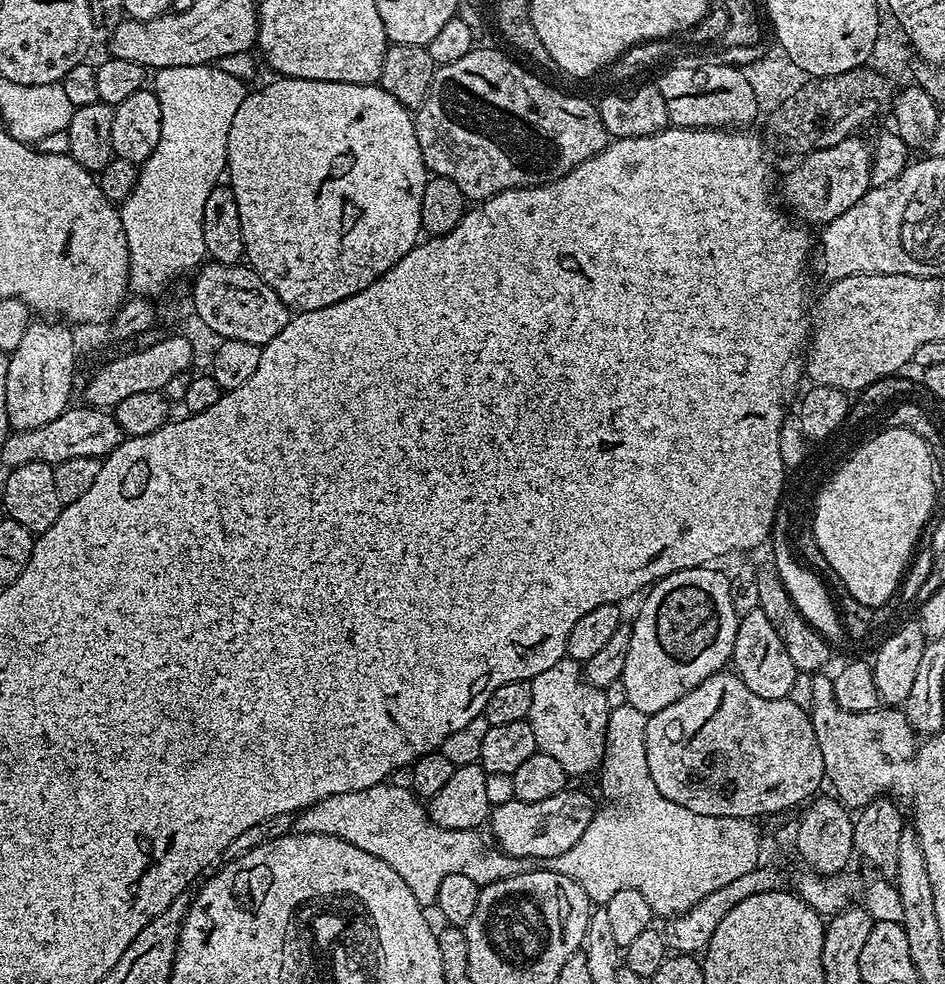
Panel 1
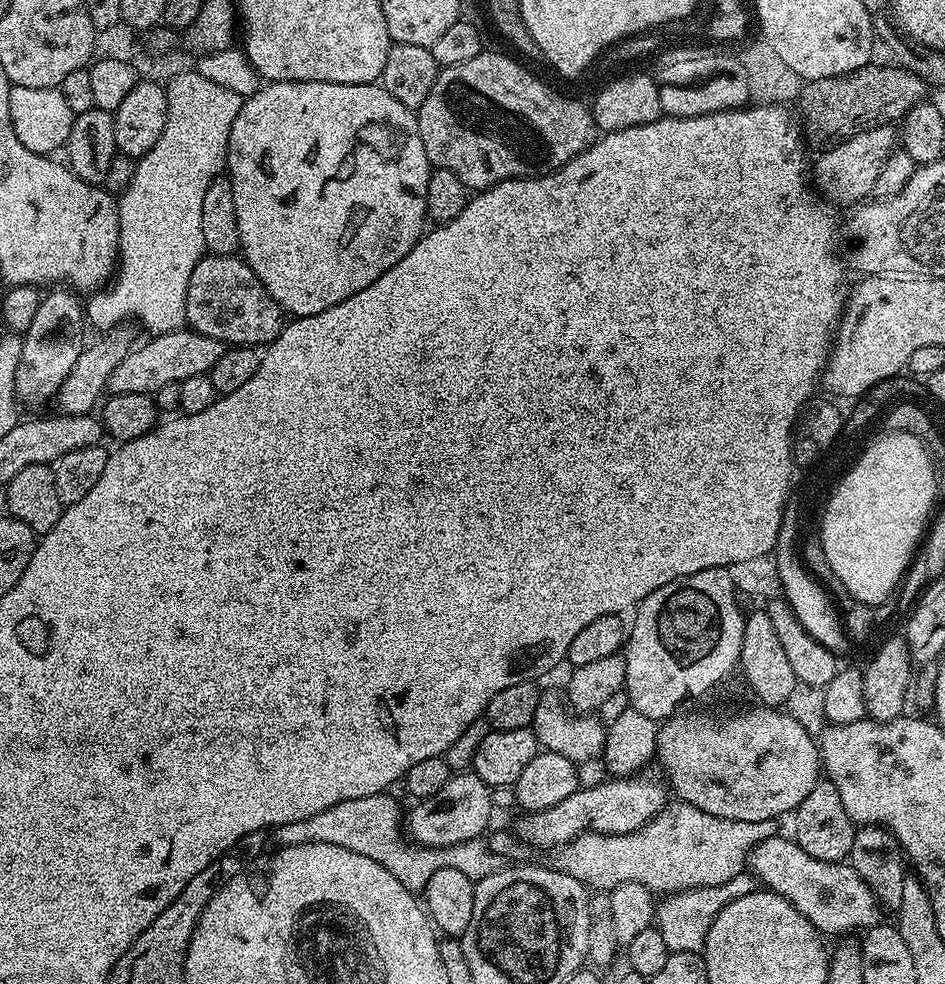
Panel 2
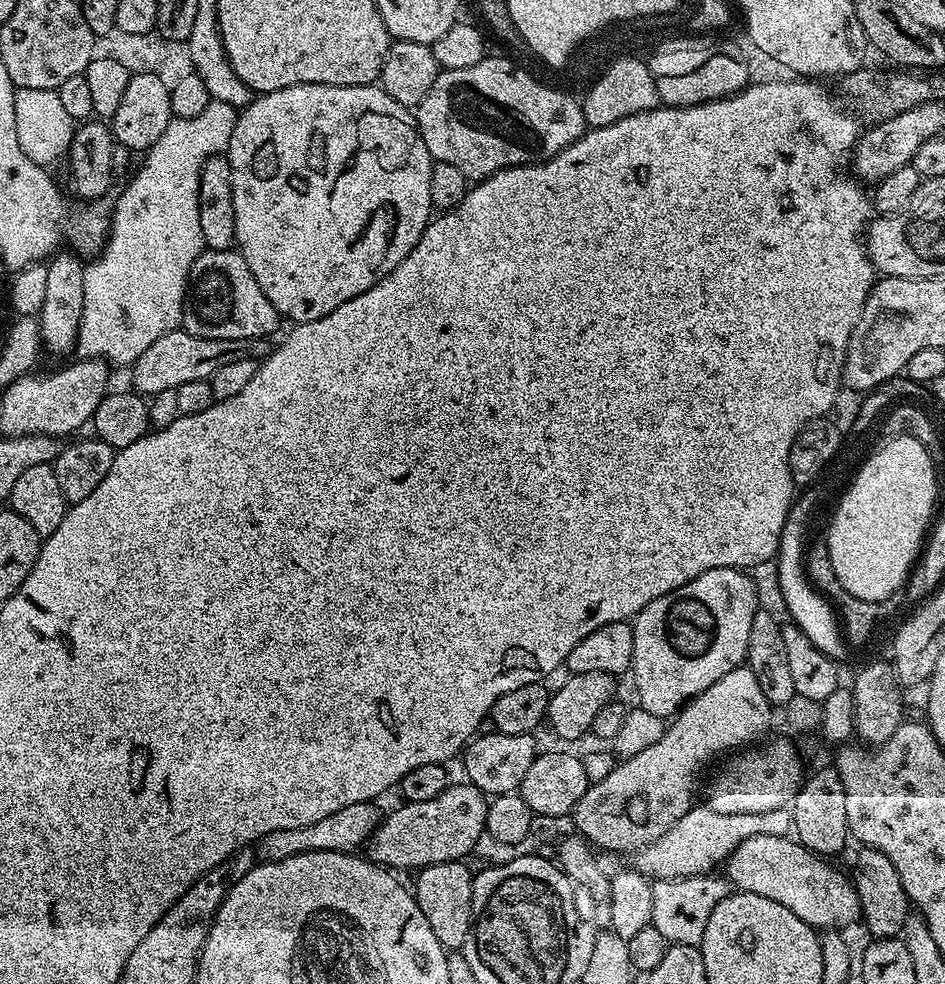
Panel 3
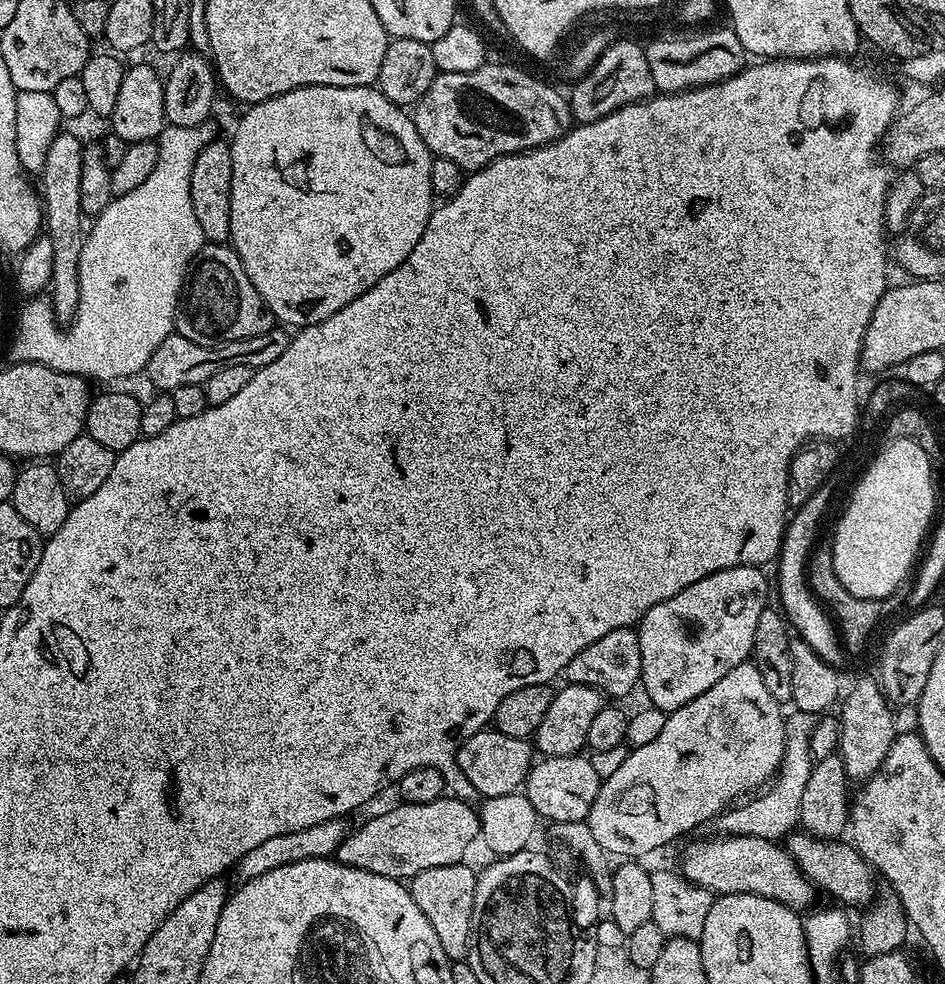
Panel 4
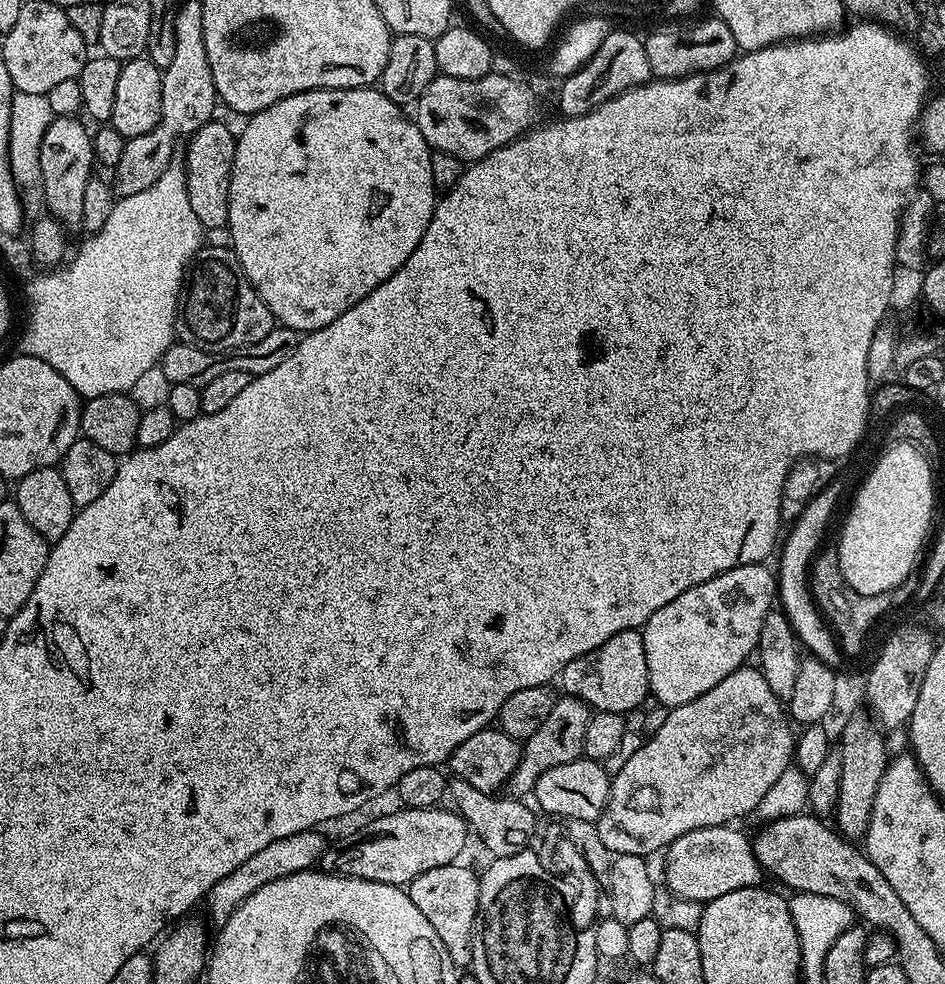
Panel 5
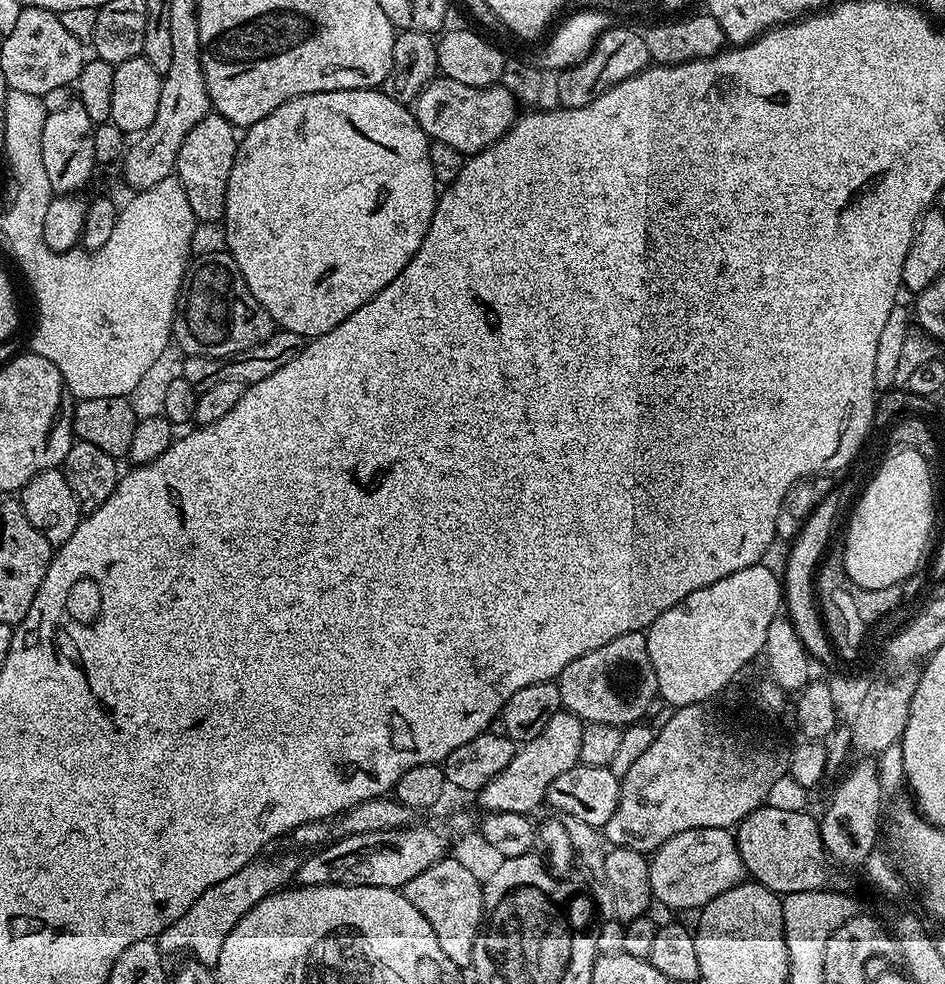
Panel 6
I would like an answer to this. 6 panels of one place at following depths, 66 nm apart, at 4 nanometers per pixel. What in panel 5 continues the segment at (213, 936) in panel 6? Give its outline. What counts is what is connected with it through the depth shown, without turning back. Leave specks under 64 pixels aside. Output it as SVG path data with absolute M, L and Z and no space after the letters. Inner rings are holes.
M309 830L290 834L290 838L278 838L278 842L270 842L270 846L258 850L258 854L254 854L254 858L246 858L246 862L242 862L242 866L238 866L238 870L234 870L234 874L226 874L226 878L219 880L208 891L206 897L206 905L208 904L208 912L212 915L213 925L225 924L230 918L230 914L234 914L237 906L246 902L246 898L250 898L250 894L254 894L254 890L266 886L266 882L286 878L295 872L315 869L319 865L326 847L326 839L324 840L322 833L323 831L320 830Z

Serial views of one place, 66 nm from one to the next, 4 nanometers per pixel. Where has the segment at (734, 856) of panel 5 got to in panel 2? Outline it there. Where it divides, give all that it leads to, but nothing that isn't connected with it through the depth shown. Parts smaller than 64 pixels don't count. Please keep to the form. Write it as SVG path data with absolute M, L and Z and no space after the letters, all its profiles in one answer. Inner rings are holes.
M783 834L766 838L753 850L750 857L750 872L767 891L777 892L782 898L786 898L792 903L798 910L798 914L807 918L825 937L831 938L831 936L836 936L839 932L846 932L852 927L867 930L881 923L882 905L880 901L850 863L820 861L818 858L806 854L806 851L802 850L802 846L797 844L795 839L788 837L787 840Z

